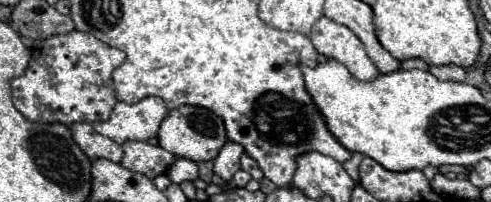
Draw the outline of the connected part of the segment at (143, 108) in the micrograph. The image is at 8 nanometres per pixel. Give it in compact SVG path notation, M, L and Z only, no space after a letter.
M150 96L136 104L116 102L110 118L106 122L94 122L92 126L102 136L124 144L128 140L148 140L156 136L166 114L168 110L164 102L156 96Z

